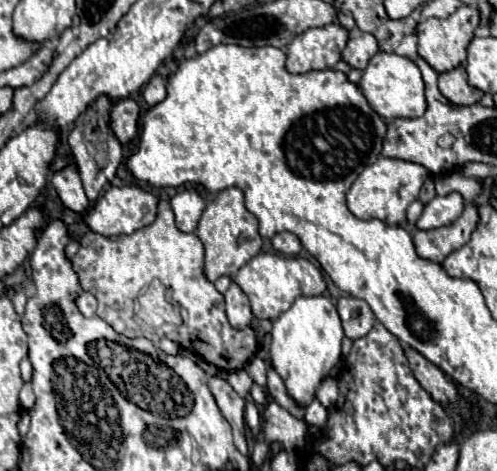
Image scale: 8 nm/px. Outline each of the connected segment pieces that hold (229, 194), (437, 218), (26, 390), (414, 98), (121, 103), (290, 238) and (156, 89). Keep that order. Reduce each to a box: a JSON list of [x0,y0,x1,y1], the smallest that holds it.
[[196,187,262,281],[416,193,464,229],[20,383,34,409],[360,53,426,119],[114,99,140,144],[270,231,302,255],[142,75,166,105]]

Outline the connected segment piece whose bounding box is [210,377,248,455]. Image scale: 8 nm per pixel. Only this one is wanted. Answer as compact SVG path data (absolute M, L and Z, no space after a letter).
M212 377L210 379L210 391L216 399L216 405L224 419L230 423L232 433L234 433L234 445L242 455L248 455L246 424L244 419L244 410L246 400L240 397L224 379Z

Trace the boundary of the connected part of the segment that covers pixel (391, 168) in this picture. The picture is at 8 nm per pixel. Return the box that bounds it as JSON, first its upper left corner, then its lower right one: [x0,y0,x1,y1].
[346,157,430,225]

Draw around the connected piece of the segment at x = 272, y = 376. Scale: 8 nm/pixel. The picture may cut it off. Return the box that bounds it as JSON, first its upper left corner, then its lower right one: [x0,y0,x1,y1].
[268,369,304,417]

